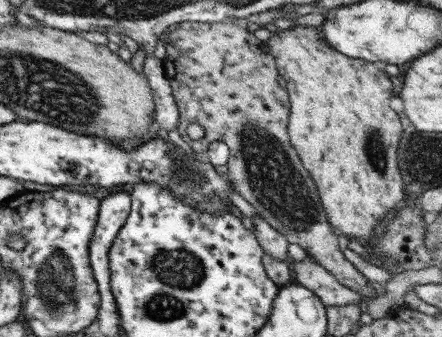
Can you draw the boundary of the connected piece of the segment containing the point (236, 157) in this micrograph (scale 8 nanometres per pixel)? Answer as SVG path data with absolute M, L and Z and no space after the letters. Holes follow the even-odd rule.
M248 19L221 22L184 22L168 30L169 38L163 43L160 54L162 65L172 89L180 121L176 128L183 141L186 141L195 153L205 154L212 141L223 141L229 147L228 178L233 182L233 189L245 201L257 209L258 215L273 229L287 238L289 243L297 243L303 251L311 255L328 273L335 276L345 287L355 289L365 297L381 296L369 285L353 264L348 261L340 249L340 233L329 227L325 211L321 207L317 189L303 169L288 135L290 99L285 80L279 74L275 59L270 53L267 41L261 41L254 33L247 30ZM199 124L205 130L205 136L199 140L188 137L187 126Z

